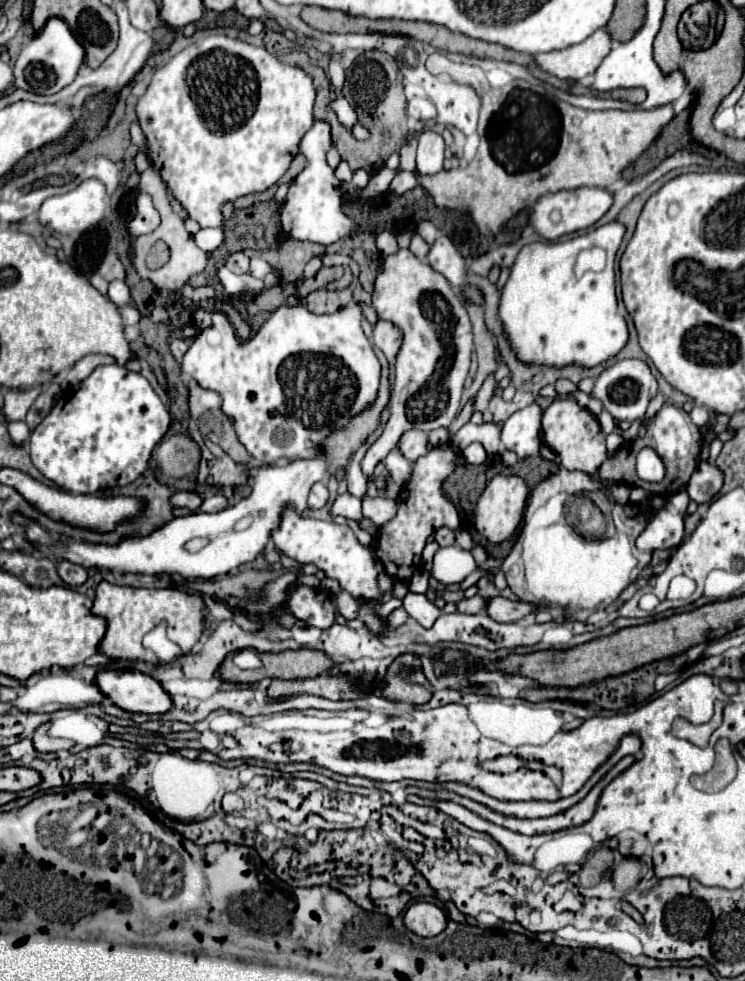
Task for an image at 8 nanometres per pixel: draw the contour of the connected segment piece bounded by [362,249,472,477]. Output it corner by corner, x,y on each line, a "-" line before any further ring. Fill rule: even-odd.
400,249
396,255
386,257
382,263
382,269
374,281
372,307
376,309
380,319
388,319
402,329
404,343
398,353
398,371
396,371
390,419
380,439
366,451
362,459
362,471
366,477
370,477
376,465
386,459
392,447
396,447
404,431
408,429
432,431
438,427
448,427
460,409
460,395
462,395
462,387
468,375
470,355
472,355
472,325
466,307
456,301
456,295
452,295
450,289
452,289
450,283
440,273
436,273
428,263
416,259
408,249

